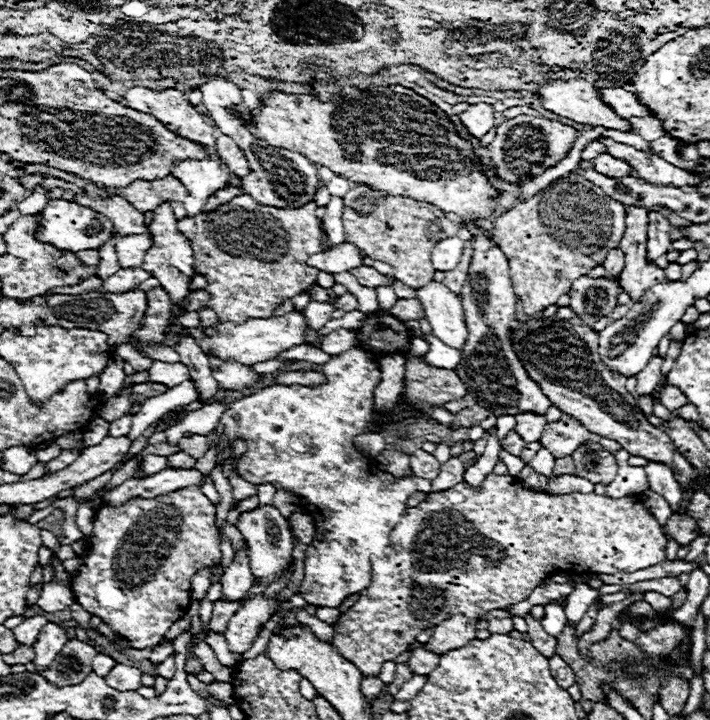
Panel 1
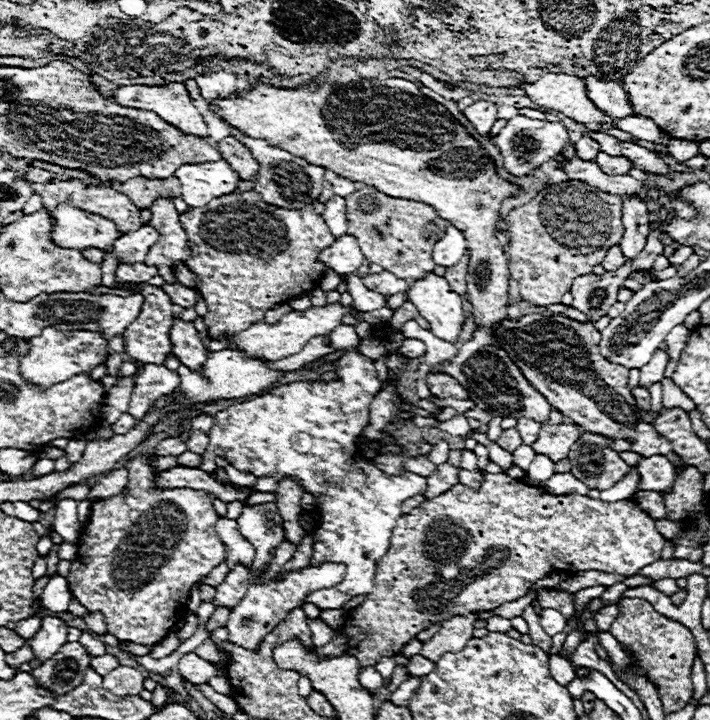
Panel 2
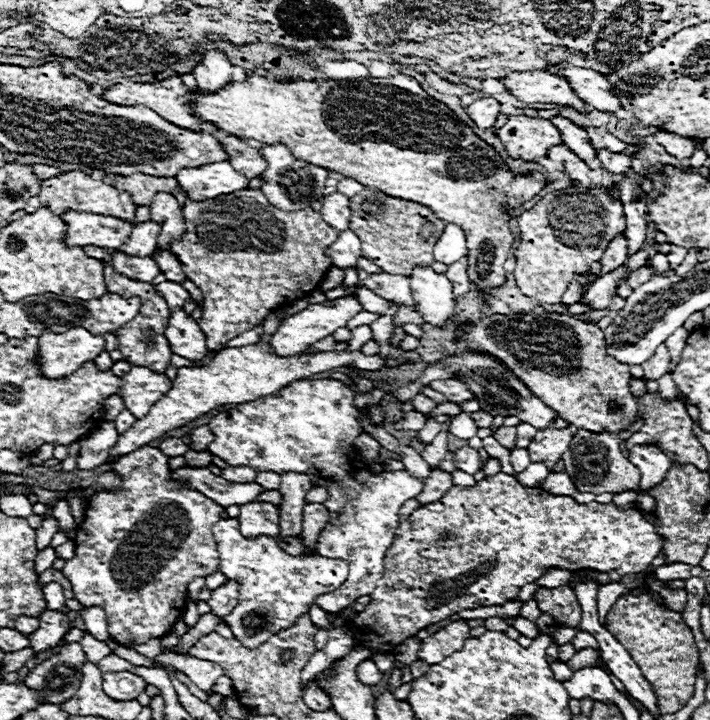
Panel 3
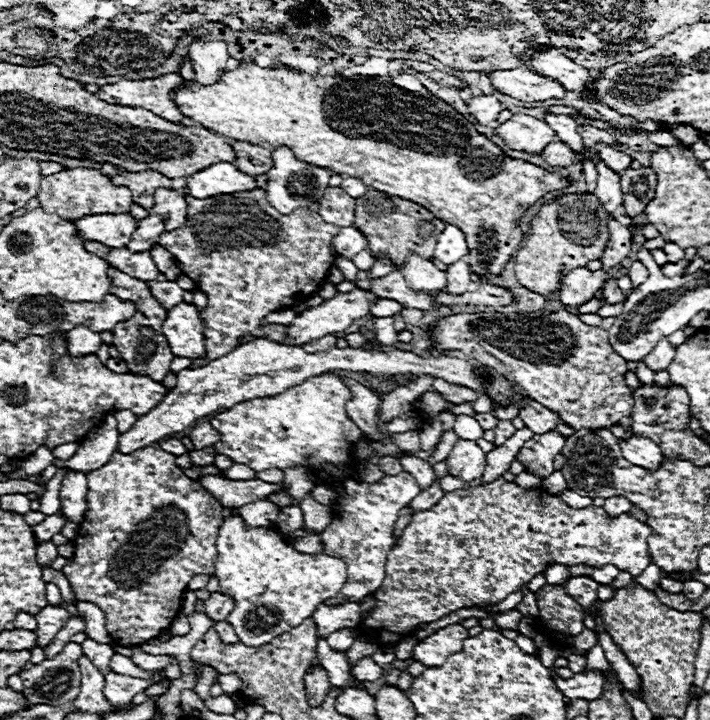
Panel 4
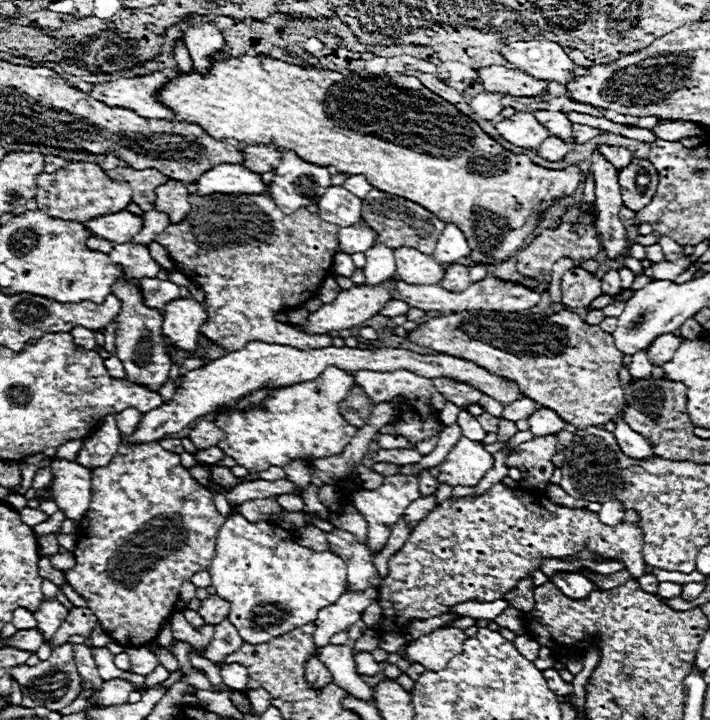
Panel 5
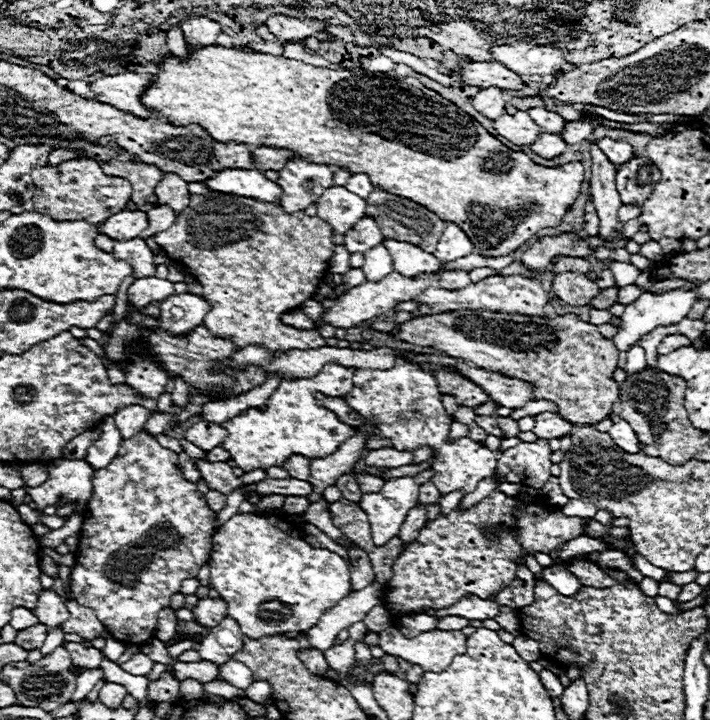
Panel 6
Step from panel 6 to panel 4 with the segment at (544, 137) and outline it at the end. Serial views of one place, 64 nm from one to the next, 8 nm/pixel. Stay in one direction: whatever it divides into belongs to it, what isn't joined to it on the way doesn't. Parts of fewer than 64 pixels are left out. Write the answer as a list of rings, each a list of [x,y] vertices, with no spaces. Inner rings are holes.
[[[550,142],[540,156],[550,164],[550,166],[570,166],[574,160],[574,152],[564,144],[564,142]]]

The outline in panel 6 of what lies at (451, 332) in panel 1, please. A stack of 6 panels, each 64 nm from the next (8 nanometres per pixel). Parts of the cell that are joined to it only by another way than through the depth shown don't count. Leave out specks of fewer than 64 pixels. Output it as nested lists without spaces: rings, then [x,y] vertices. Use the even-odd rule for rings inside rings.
[[[384,240],[382,246],[388,248],[394,270],[400,274],[412,276],[412,274],[422,274],[422,272],[436,272],[440,268],[440,260],[434,254],[430,254],[410,242]]]

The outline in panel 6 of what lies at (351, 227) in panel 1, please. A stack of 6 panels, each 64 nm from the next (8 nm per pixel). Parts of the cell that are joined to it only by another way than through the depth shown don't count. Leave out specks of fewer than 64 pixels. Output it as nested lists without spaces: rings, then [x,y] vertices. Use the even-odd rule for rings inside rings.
[[[376,188],[368,198],[368,214],[366,216],[372,216],[376,218],[376,224],[380,226],[384,238],[400,238],[402,242],[412,242],[414,246],[424,246],[424,250],[428,252],[434,252],[438,240],[440,240],[440,234],[444,232],[446,224],[444,220],[440,220],[434,212],[430,212],[428,208],[408,200],[408,198],[402,198],[402,196],[396,196],[396,194],[390,194],[382,188]]]

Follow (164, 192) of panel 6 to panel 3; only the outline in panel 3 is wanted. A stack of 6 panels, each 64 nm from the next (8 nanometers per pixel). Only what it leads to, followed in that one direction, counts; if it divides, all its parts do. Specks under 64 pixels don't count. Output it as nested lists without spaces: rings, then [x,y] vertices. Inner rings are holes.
[[[158,192],[150,206],[150,212],[152,212],[152,220],[160,222],[162,226],[158,248],[168,250],[168,238],[180,238],[180,234],[184,234],[182,206],[178,204],[174,194]]]

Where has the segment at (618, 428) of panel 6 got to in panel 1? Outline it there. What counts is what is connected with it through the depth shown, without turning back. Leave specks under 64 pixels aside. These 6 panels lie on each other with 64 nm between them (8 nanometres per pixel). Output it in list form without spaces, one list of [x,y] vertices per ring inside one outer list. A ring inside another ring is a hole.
[[[648,462],[644,466],[646,478],[648,478],[648,488],[658,492],[660,496],[664,496],[664,500],[670,504],[672,512],[684,512],[680,510],[680,502],[682,502],[682,490],[680,484],[676,482],[672,470],[664,464],[664,462]]]

